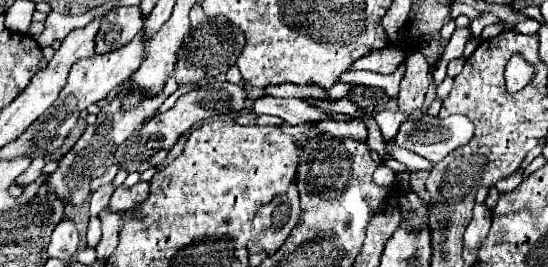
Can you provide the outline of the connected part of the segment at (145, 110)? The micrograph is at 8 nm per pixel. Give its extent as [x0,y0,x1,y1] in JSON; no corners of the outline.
[44,76,178,206]

